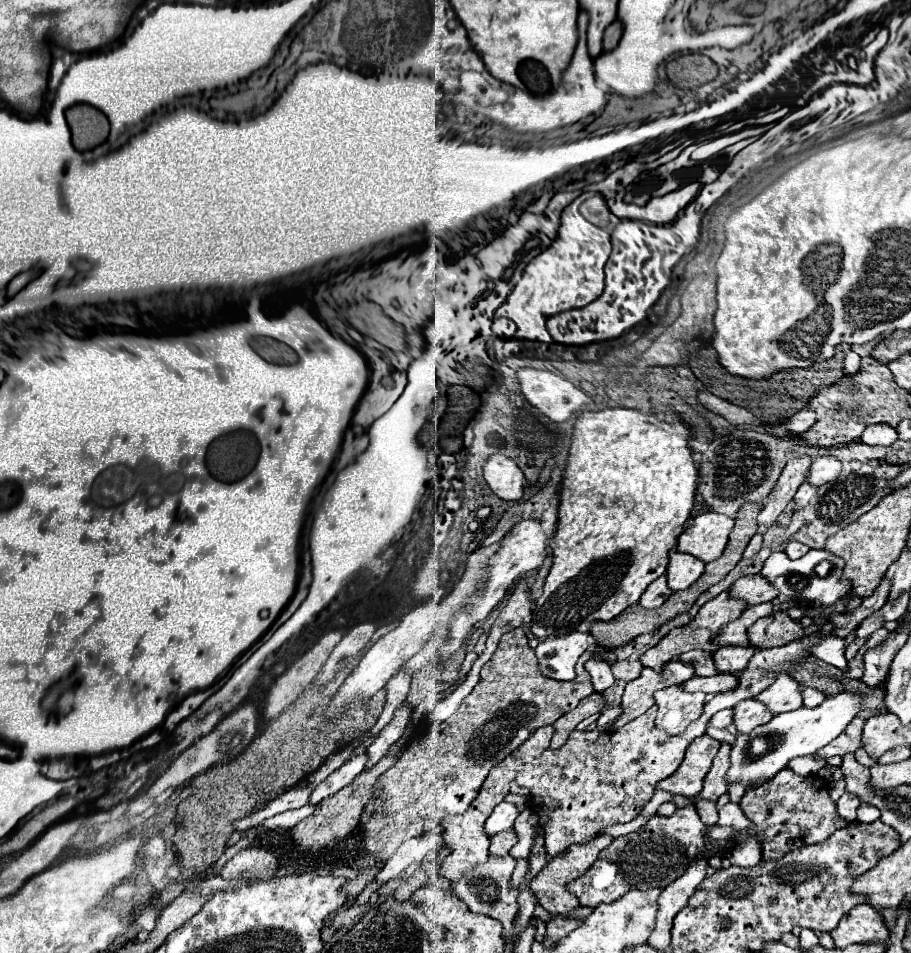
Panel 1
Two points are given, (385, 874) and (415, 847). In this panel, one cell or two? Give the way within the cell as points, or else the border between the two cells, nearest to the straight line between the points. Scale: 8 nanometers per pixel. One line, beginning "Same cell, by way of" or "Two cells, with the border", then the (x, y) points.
Same cell, by way of (400, 864)

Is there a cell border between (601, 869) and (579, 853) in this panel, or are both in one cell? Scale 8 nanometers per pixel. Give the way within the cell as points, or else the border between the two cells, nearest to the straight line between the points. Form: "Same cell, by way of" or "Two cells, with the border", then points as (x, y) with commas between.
Two cells, with the border (581, 905), (577, 896), (573, 895), (566, 888), (566, 884), (582, 876), (594, 864), (598, 854), (604, 848), (607, 848), (613, 839)

